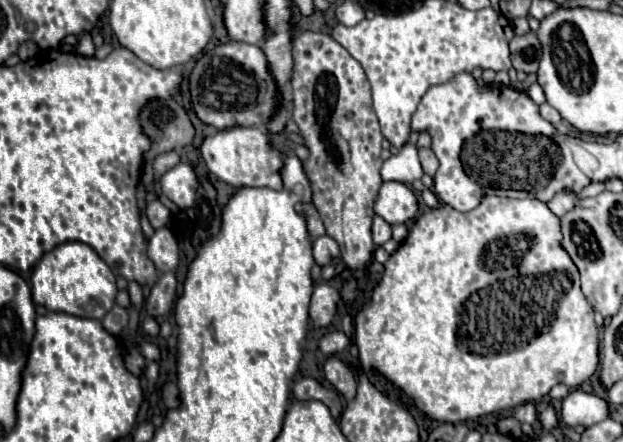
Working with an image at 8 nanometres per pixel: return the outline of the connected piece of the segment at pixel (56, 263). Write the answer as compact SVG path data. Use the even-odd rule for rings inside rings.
M64 242L44 254L32 272L32 300L54 312L102 320L116 302L116 278L106 262L82 242Z

